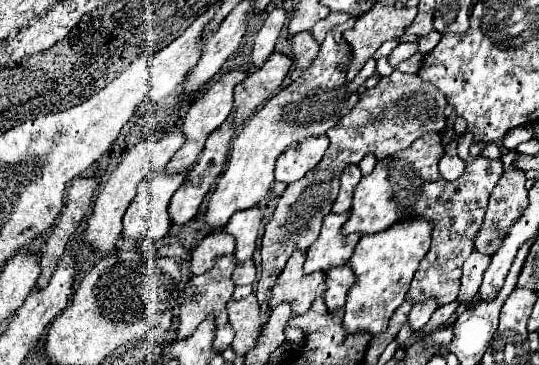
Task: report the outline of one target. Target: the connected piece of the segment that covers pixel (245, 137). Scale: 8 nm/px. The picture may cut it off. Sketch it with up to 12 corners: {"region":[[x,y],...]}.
{"region":[[335,26],[301,78],[233,142],[203,220],[223,230],[275,182],[279,154],[321,136],[359,100]]}

